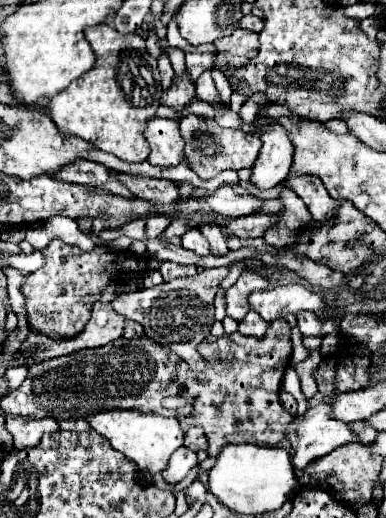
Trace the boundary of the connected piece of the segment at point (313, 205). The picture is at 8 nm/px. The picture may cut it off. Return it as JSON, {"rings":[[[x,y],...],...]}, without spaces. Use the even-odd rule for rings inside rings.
{"rings":[[[290,173],[284,181],[284,185],[288,189],[292,189],[308,207],[308,211],[312,213],[312,217],[316,221],[324,221],[326,217],[336,213],[338,201],[334,201],[328,193],[326,187],[322,185],[320,177],[316,175],[294,175]]]}

